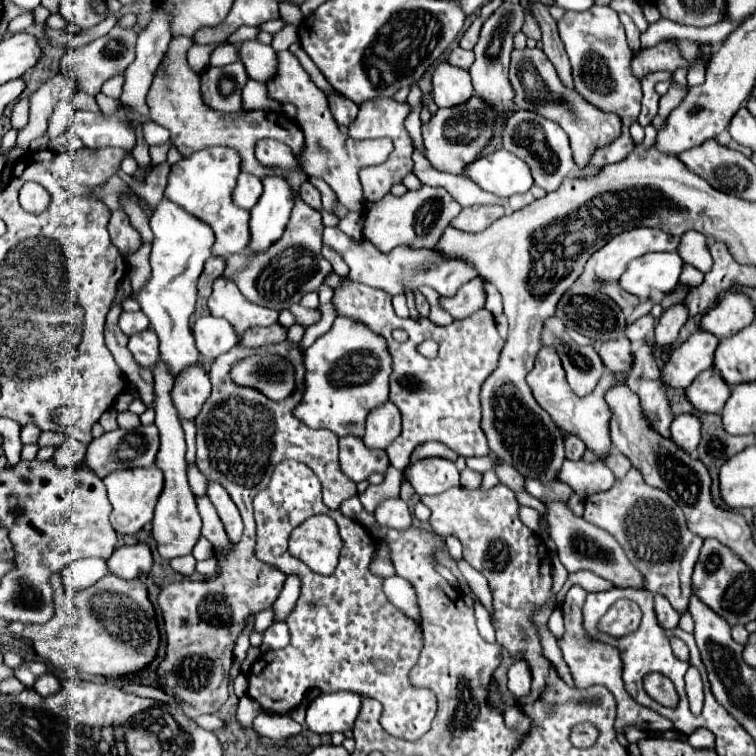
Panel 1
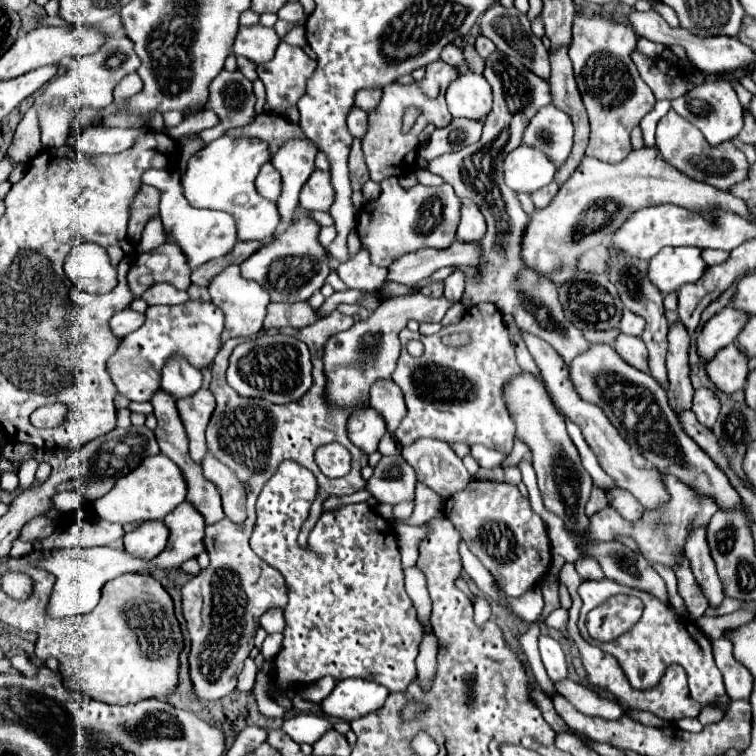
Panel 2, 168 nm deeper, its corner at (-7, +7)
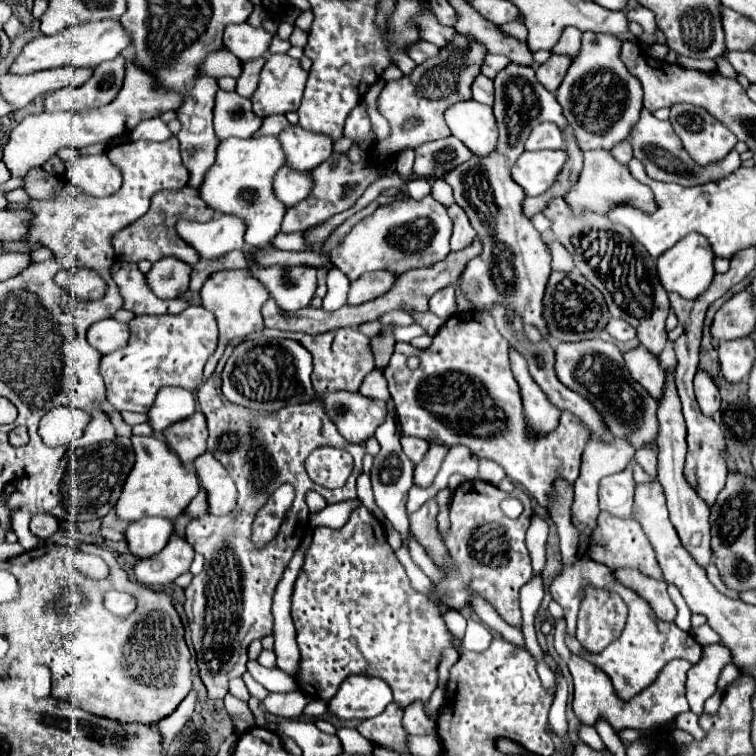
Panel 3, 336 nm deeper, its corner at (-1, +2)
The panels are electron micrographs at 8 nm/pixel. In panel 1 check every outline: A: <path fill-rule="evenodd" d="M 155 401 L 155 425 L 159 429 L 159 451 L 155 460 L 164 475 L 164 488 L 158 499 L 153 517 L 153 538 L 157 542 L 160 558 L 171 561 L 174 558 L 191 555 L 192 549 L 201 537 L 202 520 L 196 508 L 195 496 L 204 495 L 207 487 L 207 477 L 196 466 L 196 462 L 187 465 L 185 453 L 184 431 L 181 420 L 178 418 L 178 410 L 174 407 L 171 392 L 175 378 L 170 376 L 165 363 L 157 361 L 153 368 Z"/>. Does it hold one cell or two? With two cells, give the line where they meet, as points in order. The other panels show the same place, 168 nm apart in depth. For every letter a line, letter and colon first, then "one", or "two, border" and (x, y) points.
A: two, border (187, 465), (187, 483), (194, 496)

